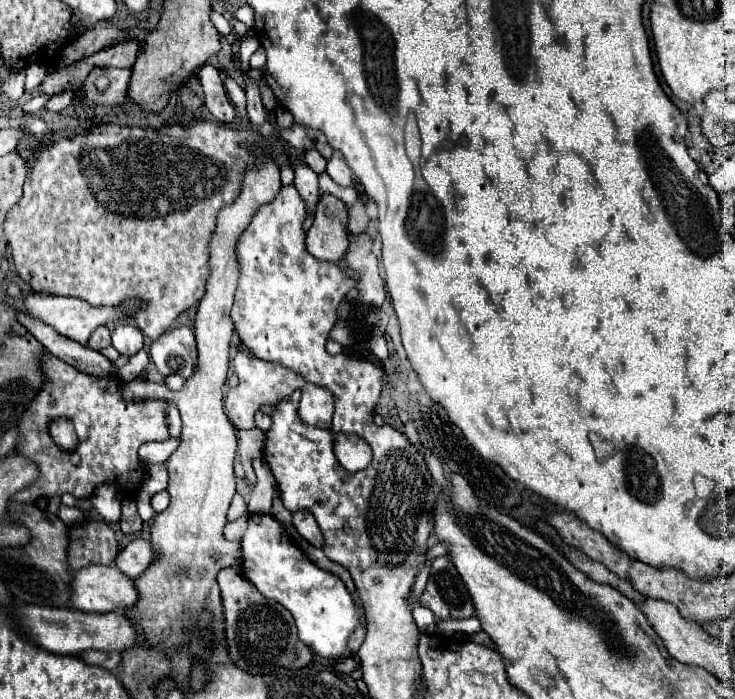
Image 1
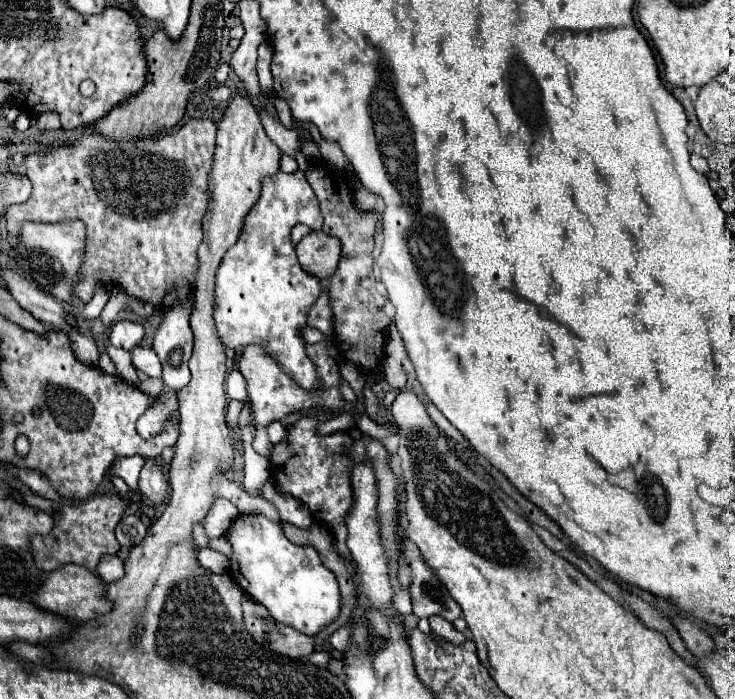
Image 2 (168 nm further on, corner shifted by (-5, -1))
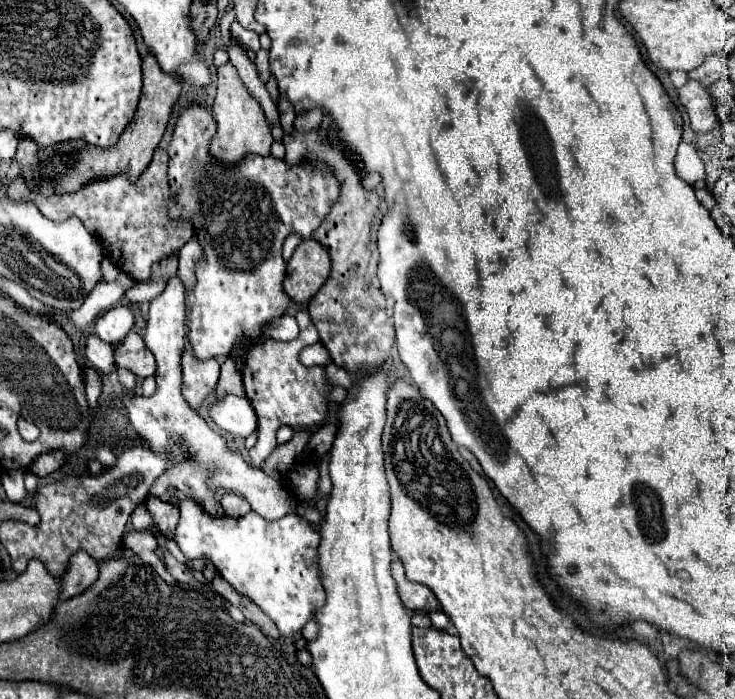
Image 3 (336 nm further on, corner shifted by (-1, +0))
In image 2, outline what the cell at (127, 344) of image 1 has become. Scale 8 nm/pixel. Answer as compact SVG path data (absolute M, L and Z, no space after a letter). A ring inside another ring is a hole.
M120 320L110 328L110 344L116 348L132 350L140 344L144 336L144 328L138 322L132 320Z

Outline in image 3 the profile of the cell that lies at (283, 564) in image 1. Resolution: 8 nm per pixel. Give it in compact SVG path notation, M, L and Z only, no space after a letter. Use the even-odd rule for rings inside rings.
M184 499L176 505L180 507L180 523L174 541L182 553L190 559L210 557L220 575L238 593L250 597L278 625L282 637L298 635L326 599L316 557L320 535L310 523L296 513L278 521L264 521L256 511L238 519L214 519L194 499Z

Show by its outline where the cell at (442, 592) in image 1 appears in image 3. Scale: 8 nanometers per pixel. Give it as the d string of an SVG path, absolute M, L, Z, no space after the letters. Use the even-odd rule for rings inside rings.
M394 559L390 569L392 569L392 577L398 585L398 595L408 609L426 609L430 613L440 611L440 603L436 601L436 595L426 585L406 579L404 563L400 559Z

